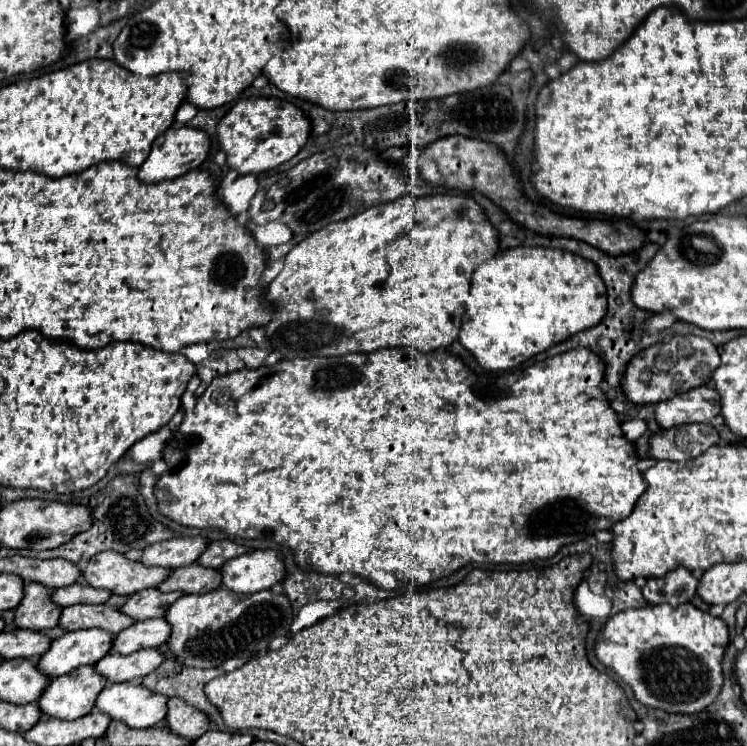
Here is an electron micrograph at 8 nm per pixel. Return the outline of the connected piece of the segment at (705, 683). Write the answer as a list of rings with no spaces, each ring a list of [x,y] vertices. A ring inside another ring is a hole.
[[[690,602],[678,608],[656,604],[612,616],[596,644],[596,656],[632,686],[644,706],[694,714],[708,708],[722,690],[722,658],[728,642],[728,626],[722,618],[702,612]]]

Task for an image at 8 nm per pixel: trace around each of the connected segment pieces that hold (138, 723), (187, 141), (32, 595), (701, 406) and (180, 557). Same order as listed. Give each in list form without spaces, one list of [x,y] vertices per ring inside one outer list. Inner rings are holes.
[[[122,682],[106,686],[96,708],[132,728],[150,728],[166,718],[166,702],[168,696],[156,694],[138,682]]]
[[[178,126],[166,130],[166,134],[158,136],[152,144],[152,152],[148,160],[140,166],[140,180],[152,184],[152,182],[162,182],[162,180],[174,180],[194,168],[198,168],[210,152],[210,136],[204,130],[192,128],[192,126]]]
[[[32,582],[26,586],[24,598],[16,610],[16,626],[30,630],[56,628],[62,608],[52,602],[52,590],[44,584]]]
[[[698,386],[678,394],[656,408],[656,420],[662,428],[674,428],[692,422],[710,422],[720,414],[720,394],[710,386]]]
[[[204,536],[170,538],[148,546],[142,554],[142,562],[148,566],[180,568],[194,562],[206,550],[206,546],[208,546],[208,540]]]

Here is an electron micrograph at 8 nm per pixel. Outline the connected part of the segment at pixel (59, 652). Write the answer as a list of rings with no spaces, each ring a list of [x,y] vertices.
[[[102,628],[66,632],[62,638],[52,642],[50,650],[40,658],[38,668],[50,678],[74,672],[80,666],[96,664],[104,658],[110,652],[112,642],[114,634]]]

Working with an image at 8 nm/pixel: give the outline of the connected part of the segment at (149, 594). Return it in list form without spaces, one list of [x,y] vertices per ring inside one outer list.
[[[158,588],[140,590],[128,598],[128,602],[122,606],[122,612],[132,616],[134,620],[160,618],[160,616],[146,616],[146,614],[166,614],[166,608],[170,606],[170,602],[176,602],[178,596],[184,596],[184,594],[180,594],[180,592],[164,594]]]

